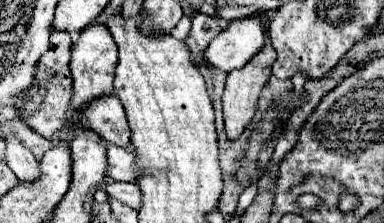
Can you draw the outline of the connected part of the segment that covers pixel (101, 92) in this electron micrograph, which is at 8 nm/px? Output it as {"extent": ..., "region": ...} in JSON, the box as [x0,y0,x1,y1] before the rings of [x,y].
{"extent":[70,26,118,112],"region":[[[88,26],[78,34],[76,44],[72,46],[72,60],[70,60],[70,70],[74,80],[74,96],[70,104],[74,112],[80,112],[90,102],[112,94],[116,64],[118,64],[118,48],[106,26]]]}

